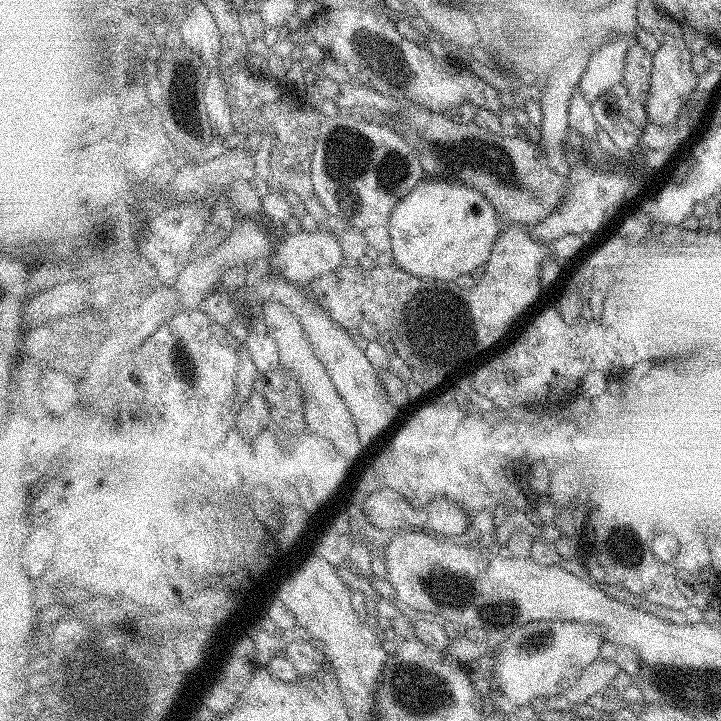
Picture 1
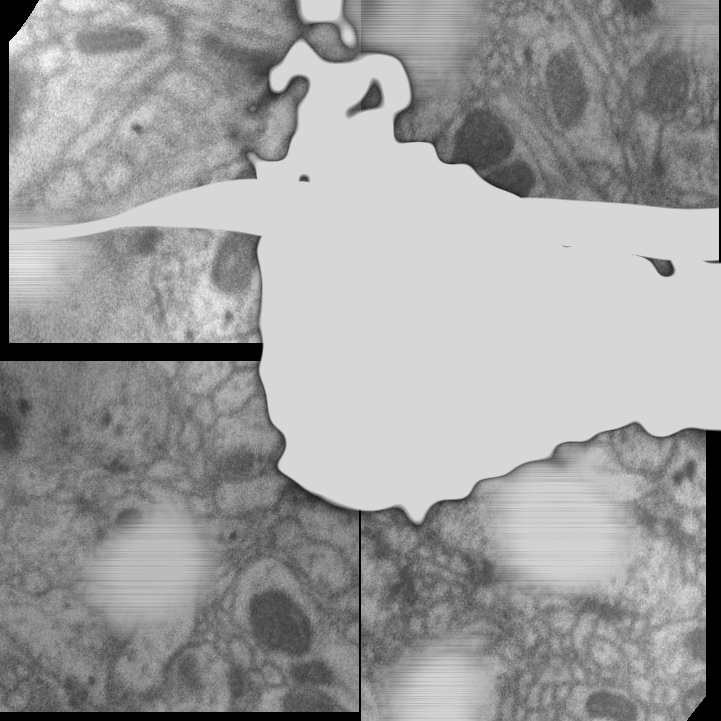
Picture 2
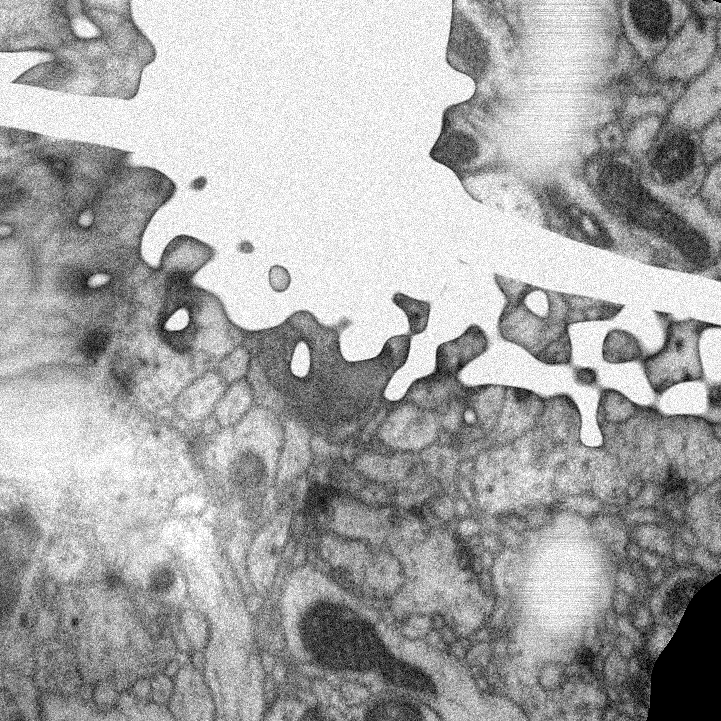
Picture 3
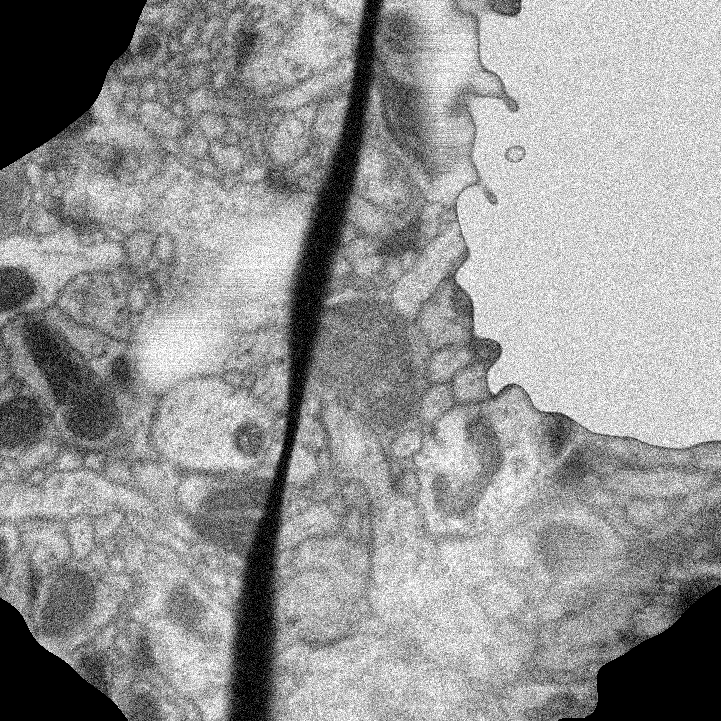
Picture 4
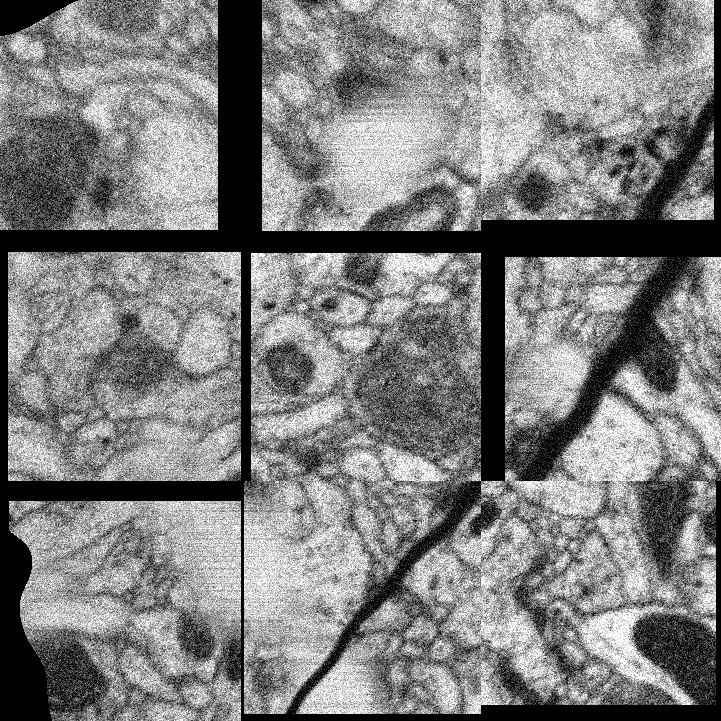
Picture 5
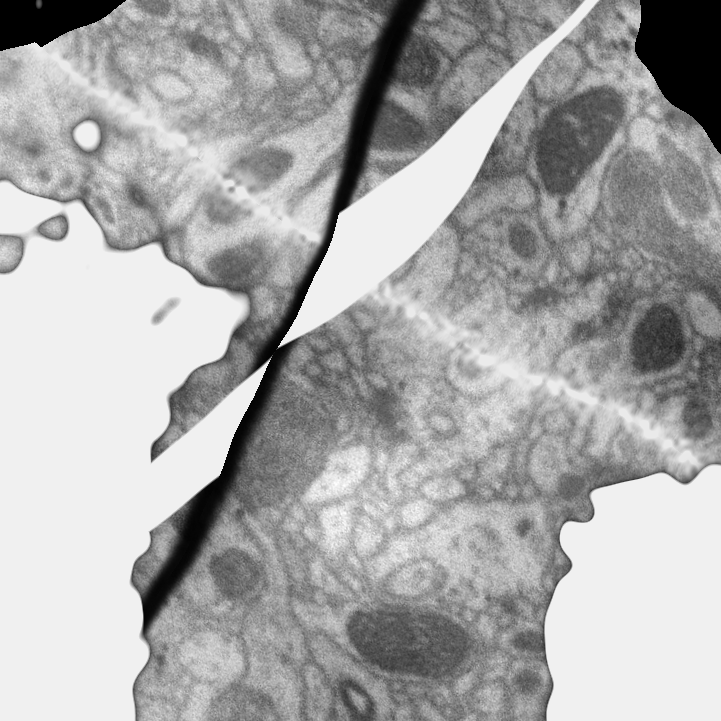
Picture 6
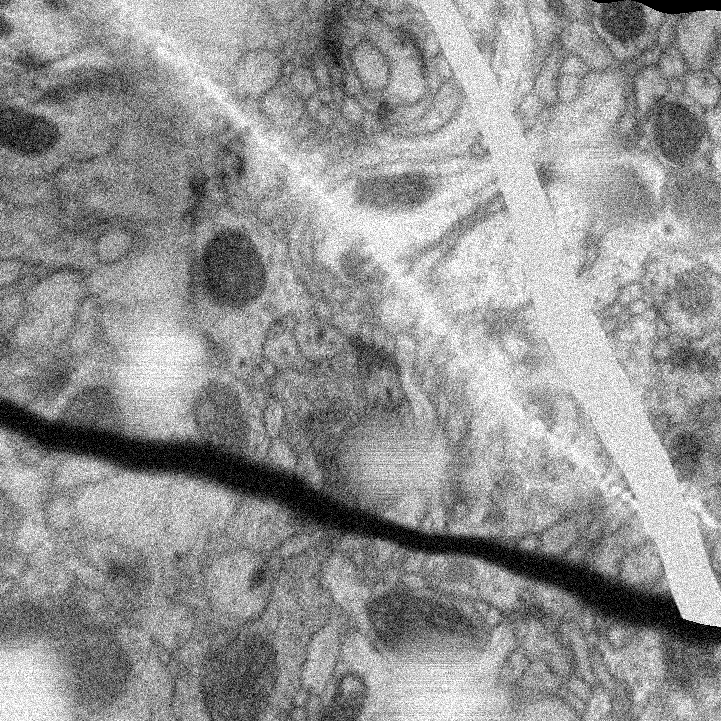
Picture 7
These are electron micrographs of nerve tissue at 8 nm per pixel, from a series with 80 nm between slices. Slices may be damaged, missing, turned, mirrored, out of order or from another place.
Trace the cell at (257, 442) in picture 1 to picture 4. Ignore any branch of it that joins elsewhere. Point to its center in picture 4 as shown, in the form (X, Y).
(442, 362)

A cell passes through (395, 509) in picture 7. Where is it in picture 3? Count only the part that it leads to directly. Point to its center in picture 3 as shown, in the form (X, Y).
(411, 428)

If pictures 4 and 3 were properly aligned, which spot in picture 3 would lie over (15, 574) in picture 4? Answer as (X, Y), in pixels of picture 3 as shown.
(614, 10)

